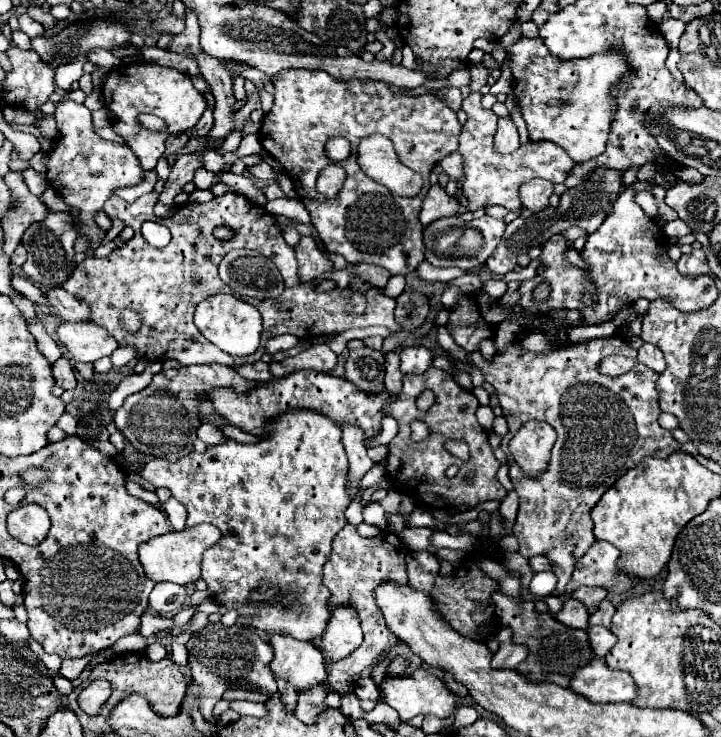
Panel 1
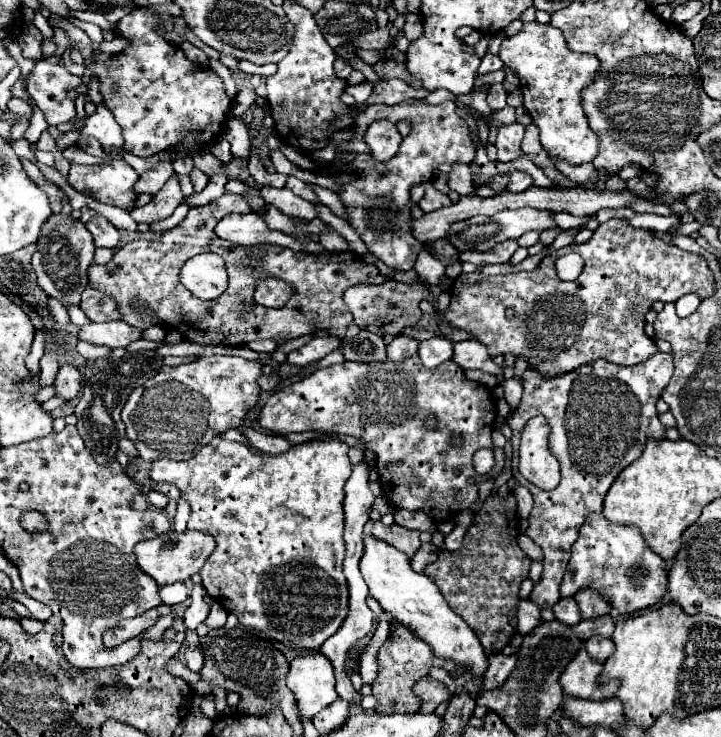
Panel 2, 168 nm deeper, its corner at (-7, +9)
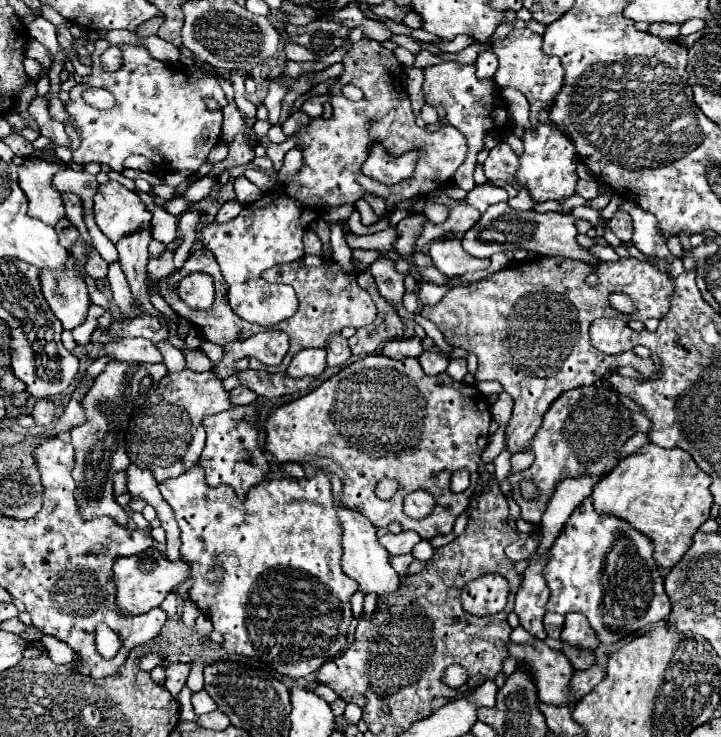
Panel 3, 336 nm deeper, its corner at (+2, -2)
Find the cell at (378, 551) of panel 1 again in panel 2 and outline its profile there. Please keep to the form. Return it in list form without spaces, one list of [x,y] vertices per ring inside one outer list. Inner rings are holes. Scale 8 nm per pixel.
[[[369,519],[367,525],[365,525],[365,535],[377,537],[377,539],[381,539],[385,543],[391,543],[391,547],[407,553],[409,559],[417,553],[419,545],[421,545],[419,531],[411,531],[411,529],[405,529],[405,527],[395,525],[395,523],[385,527],[381,521],[371,521]]]

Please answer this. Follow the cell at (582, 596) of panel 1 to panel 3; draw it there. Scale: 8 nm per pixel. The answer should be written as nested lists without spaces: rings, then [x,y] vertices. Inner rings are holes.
[[[572,612],[566,616],[566,624],[562,630],[562,642],[570,644],[574,648],[580,648],[580,650],[590,650],[590,652],[594,652],[598,648],[594,630],[590,628],[586,616],[582,616],[578,612]]]

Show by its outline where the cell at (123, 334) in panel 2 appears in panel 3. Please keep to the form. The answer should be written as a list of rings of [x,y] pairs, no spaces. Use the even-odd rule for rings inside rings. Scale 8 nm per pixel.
[[[122,338],[122,340],[114,340],[108,342],[104,346],[108,356],[114,356],[118,360],[126,360],[126,362],[138,362],[138,364],[158,364],[162,362],[162,354],[160,350],[144,338]]]

